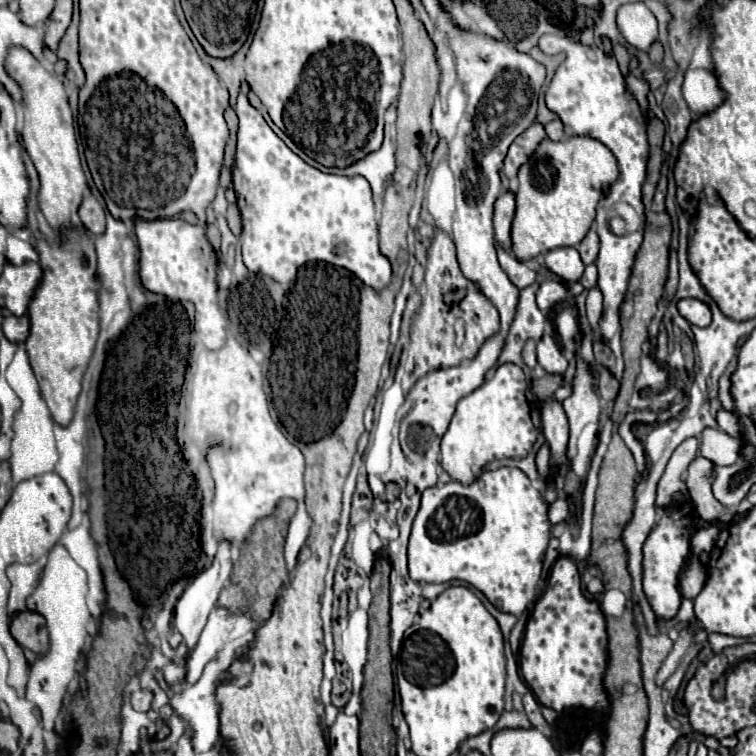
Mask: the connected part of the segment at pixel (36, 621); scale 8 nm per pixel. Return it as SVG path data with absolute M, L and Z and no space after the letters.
M20 612L12 618L10 632L14 640L22 646L32 650L36 656L44 656L50 648L50 638L46 632L46 620L34 612Z

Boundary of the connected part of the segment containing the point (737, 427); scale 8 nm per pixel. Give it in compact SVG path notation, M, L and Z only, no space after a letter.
M720 410L718 416L716 416L716 420L718 420L718 426L720 426L726 434L730 434L730 436L734 436L734 438L740 438L740 436L742 436L742 424L738 424L738 416L734 416L734 412Z

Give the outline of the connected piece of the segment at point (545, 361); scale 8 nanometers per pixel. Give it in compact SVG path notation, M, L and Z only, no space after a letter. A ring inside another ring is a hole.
M542 336L538 342L538 364L550 374L564 374L568 368L568 360L562 356L552 336Z

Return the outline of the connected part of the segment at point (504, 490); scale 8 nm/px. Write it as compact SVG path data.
M498 468L484 472L484 490L478 484L448 482L438 484L422 494L420 510L414 518L408 544L408 570L414 582L450 582L462 580L478 588L498 610L520 616L536 598L536 584L542 572L542 559L552 524L542 492L518 468Z

